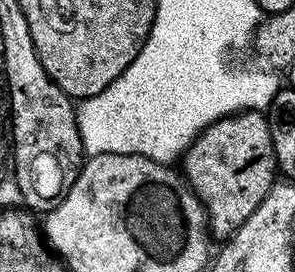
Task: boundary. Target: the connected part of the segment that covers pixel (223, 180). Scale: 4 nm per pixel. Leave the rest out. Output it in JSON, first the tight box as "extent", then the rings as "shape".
{"extent":[181,110,277,239],"shape":[[[244,110],[230,114],[228,118],[218,118],[195,137],[187,153],[182,155],[182,162],[181,173],[203,202],[210,233],[216,239],[230,239],[237,228],[257,212],[257,204],[265,200],[277,181],[268,115],[257,110]]]}

